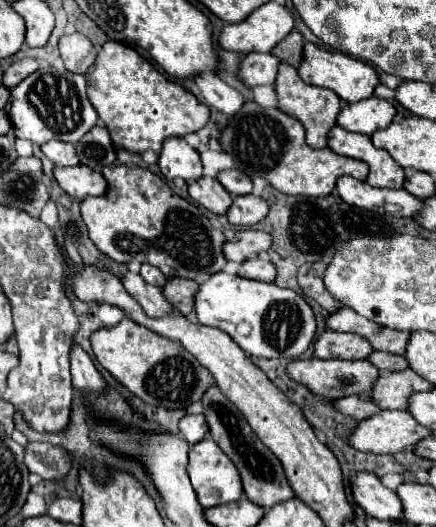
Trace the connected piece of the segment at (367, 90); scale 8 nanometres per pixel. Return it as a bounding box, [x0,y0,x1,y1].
[299,42,379,102]

